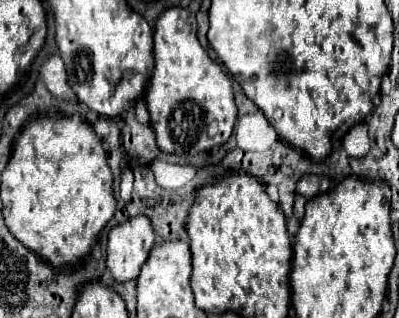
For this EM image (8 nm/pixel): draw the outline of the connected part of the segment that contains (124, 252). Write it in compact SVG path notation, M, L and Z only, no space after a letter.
M145 215L131 217L109 231L107 267L111 269L115 281L123 283L137 279L141 265L153 247L153 239L151 221Z

